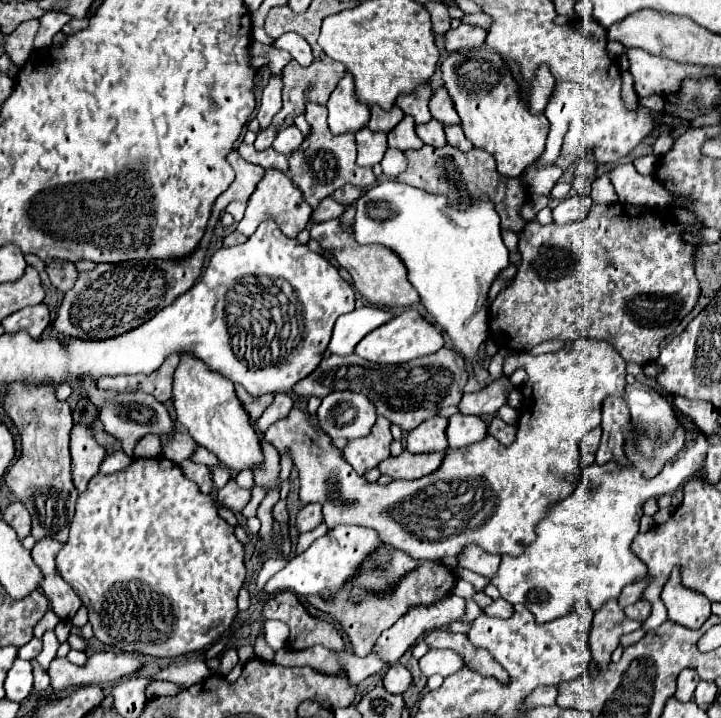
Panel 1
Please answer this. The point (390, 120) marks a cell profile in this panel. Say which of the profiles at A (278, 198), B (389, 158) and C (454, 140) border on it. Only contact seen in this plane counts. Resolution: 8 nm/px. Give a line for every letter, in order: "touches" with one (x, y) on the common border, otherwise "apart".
A: apart
B: apart
C: apart

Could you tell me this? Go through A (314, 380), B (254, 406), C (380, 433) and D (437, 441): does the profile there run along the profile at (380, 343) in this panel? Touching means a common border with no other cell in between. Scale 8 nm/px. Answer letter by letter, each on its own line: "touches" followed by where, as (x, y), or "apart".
A: touches (396, 364)
B: apart
C: apart
D: apart

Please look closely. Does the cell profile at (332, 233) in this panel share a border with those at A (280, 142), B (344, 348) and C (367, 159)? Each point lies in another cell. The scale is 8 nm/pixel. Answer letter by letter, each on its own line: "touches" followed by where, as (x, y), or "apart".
A: apart
B: touches (379, 306)
C: apart

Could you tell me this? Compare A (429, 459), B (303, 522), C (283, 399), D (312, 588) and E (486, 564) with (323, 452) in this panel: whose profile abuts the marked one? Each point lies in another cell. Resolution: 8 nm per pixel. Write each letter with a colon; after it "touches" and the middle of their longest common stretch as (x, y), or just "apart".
A: touches (425, 474)
B: touches (319, 505)
C: touches (277, 420)
D: touches (362, 526)
E: touches (478, 546)

